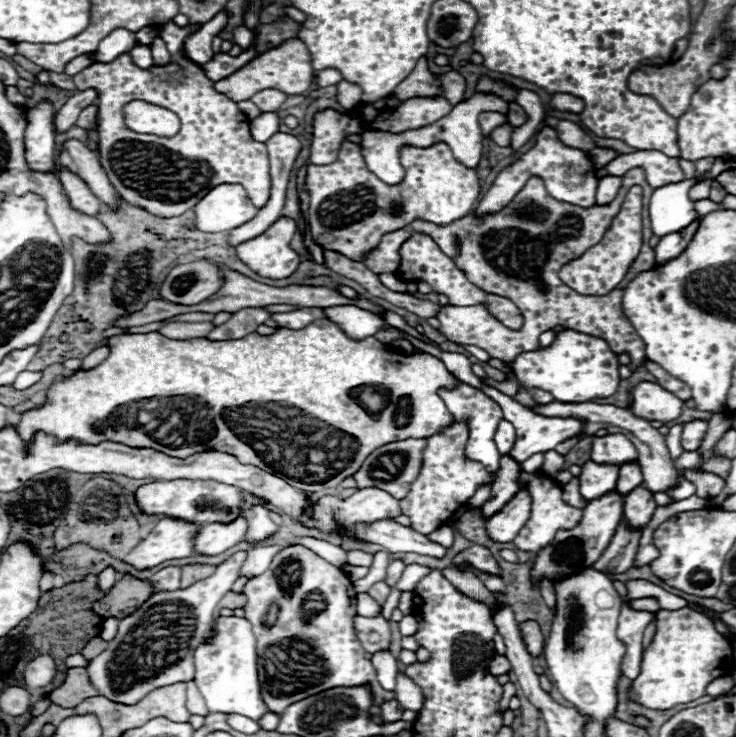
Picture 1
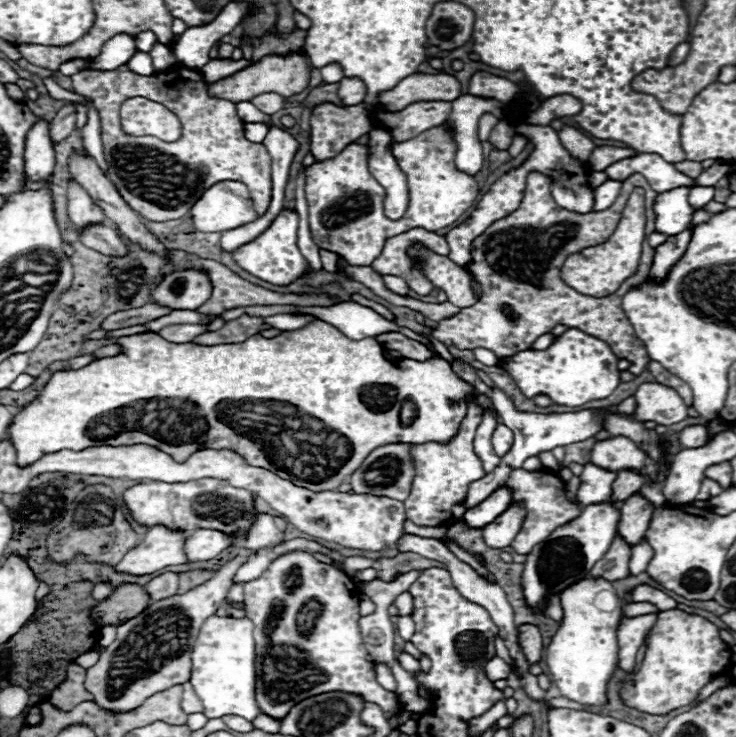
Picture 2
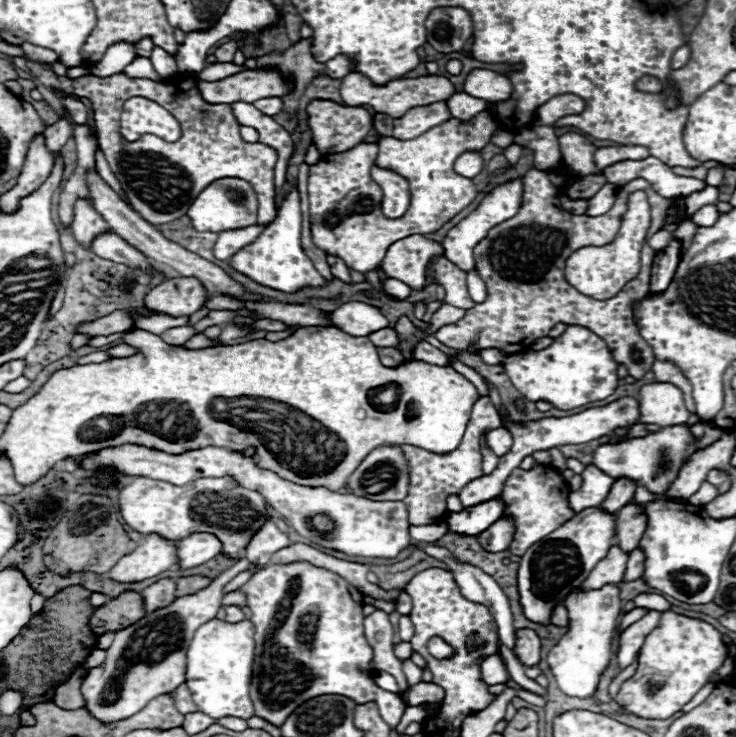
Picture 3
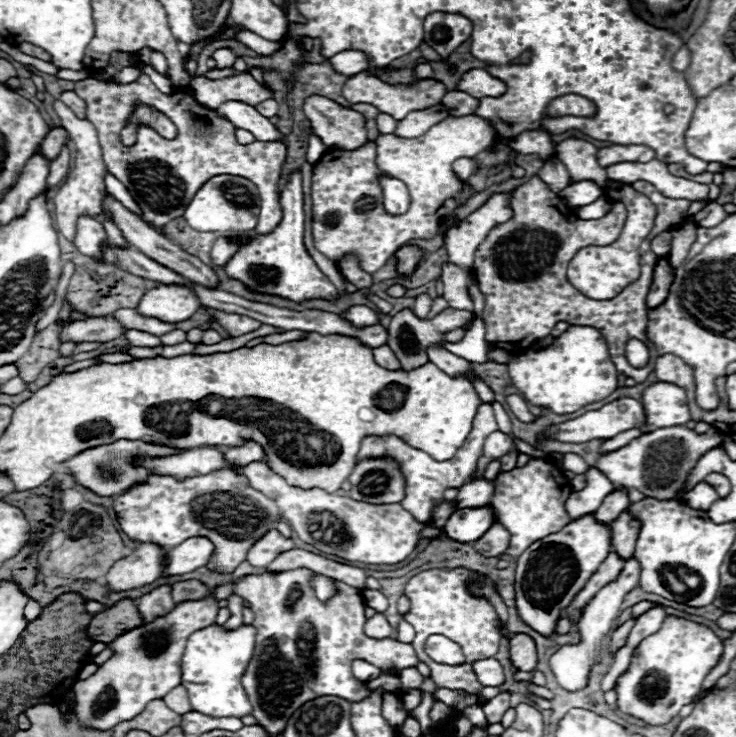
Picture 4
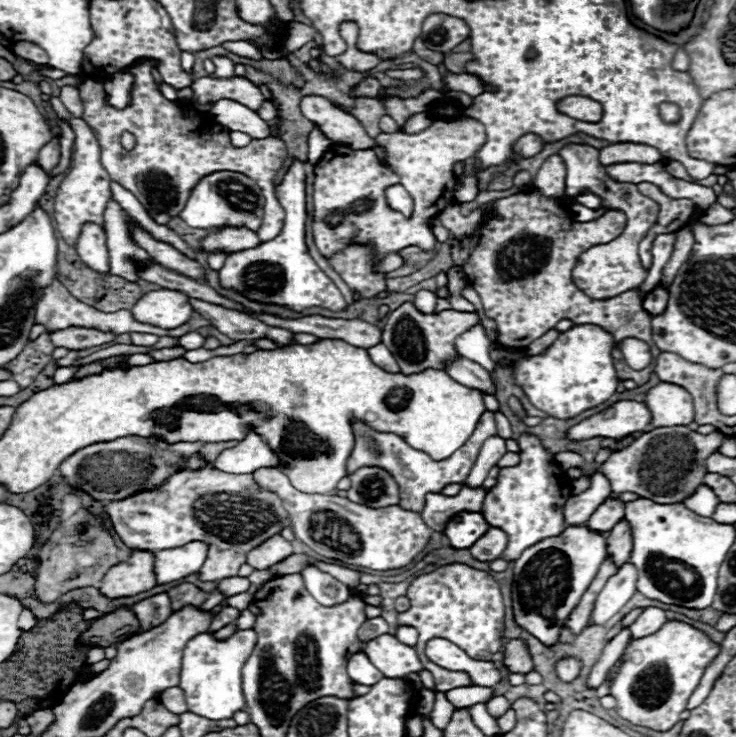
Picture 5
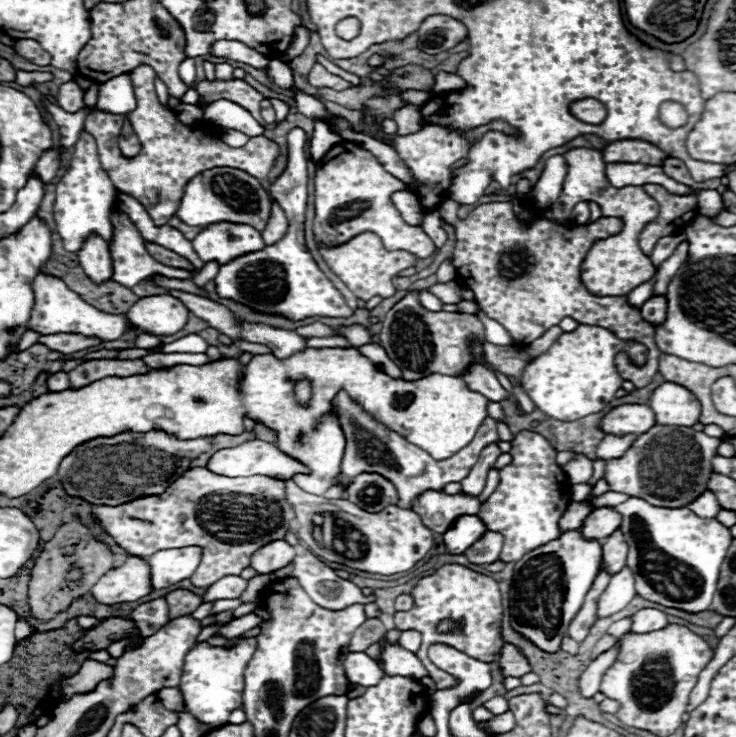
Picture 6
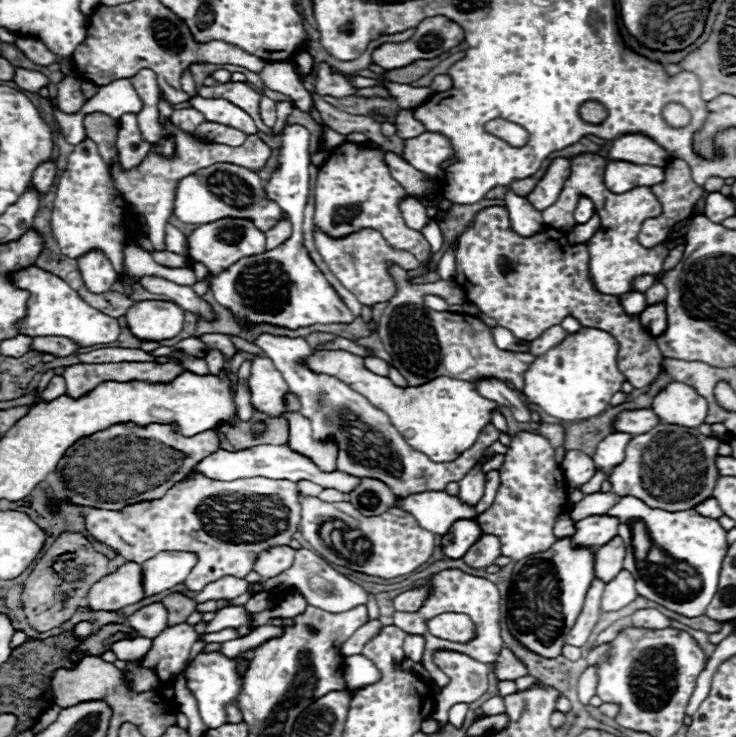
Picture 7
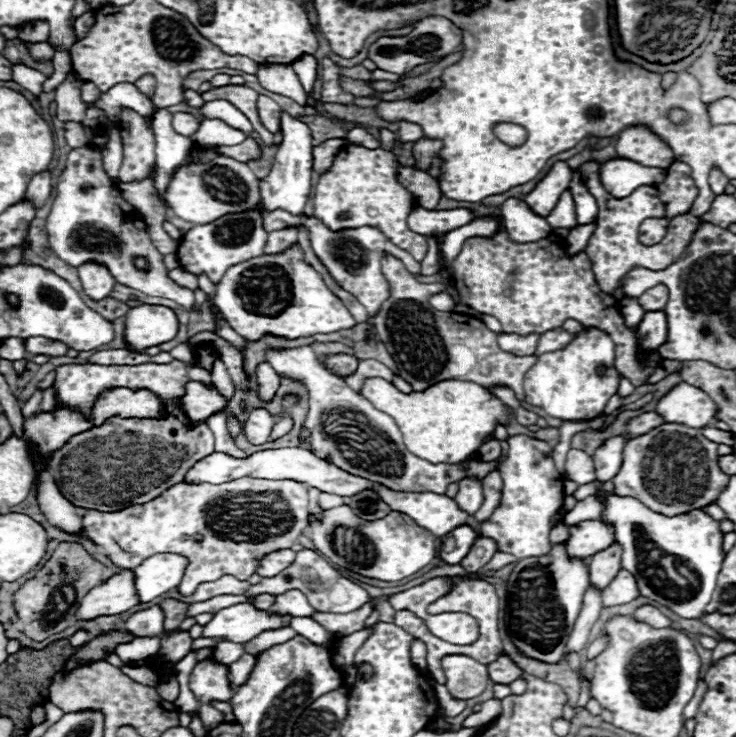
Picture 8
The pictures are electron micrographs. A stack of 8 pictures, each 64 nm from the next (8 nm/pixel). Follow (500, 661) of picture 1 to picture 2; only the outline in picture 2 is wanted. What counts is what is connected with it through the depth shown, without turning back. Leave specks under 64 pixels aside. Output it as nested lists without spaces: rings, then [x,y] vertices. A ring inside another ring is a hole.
[[[498,656],[490,658],[490,660],[486,662],[484,670],[486,670],[486,676],[488,676],[492,682],[496,682],[496,680],[506,680],[508,674],[512,672],[510,666],[508,666],[502,658],[498,658]]]

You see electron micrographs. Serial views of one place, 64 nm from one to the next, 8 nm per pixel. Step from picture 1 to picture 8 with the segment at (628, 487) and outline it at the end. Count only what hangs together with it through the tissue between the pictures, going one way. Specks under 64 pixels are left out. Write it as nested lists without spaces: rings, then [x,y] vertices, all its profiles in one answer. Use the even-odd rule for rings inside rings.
[[[584,520],[576,526],[570,526],[568,532],[570,536],[566,542],[566,554],[578,560],[588,560],[614,542],[612,528],[602,520]]]

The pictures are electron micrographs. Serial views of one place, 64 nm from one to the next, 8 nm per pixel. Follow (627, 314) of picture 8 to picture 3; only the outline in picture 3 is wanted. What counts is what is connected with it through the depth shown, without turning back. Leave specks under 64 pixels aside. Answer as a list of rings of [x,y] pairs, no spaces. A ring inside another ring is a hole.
[[[660,230],[656,232],[652,238],[648,238],[648,244],[658,252],[658,250],[664,250],[668,244],[672,242],[672,234],[668,234],[668,230]]]

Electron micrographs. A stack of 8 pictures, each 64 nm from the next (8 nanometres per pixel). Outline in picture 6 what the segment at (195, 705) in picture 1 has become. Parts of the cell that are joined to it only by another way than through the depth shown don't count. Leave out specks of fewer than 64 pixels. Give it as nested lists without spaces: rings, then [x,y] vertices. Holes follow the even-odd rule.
[[[164,688],[158,692],[158,698],[164,702],[164,706],[168,706],[168,710],[172,712],[180,712],[184,710],[184,700],[178,688]]]

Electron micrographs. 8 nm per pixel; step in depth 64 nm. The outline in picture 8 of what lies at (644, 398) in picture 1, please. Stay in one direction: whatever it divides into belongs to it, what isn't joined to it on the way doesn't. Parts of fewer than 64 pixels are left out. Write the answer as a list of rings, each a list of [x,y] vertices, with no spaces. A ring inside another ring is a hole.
[[[682,382],[658,402],[656,412],[666,422],[684,424],[690,428],[706,428],[716,422],[718,406],[700,388]]]

